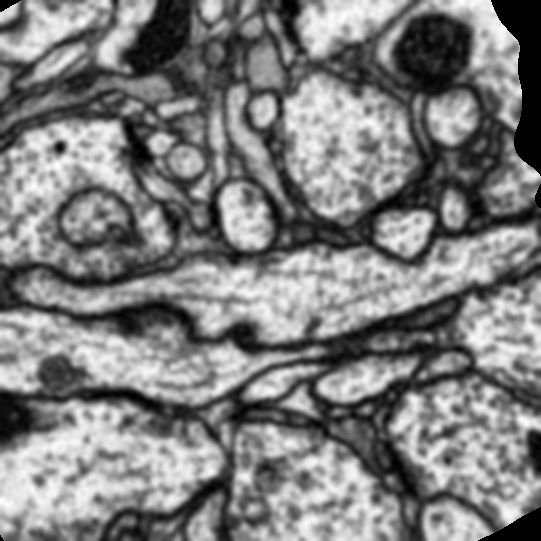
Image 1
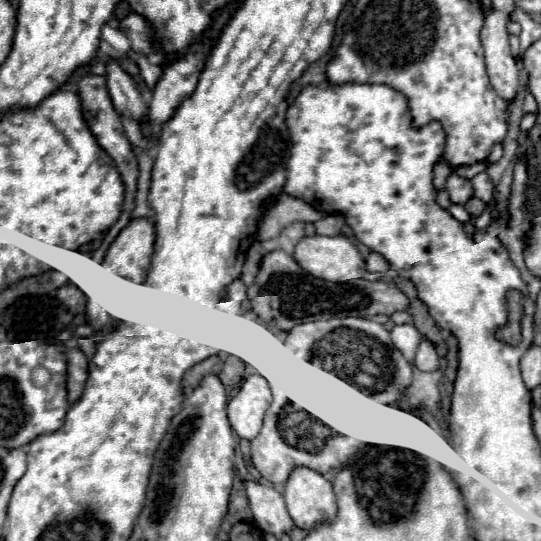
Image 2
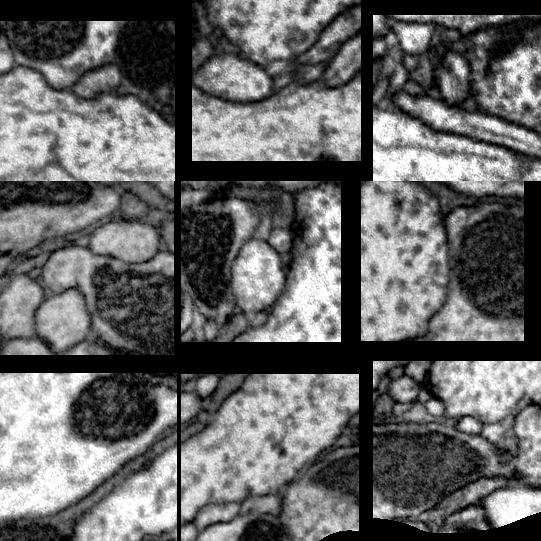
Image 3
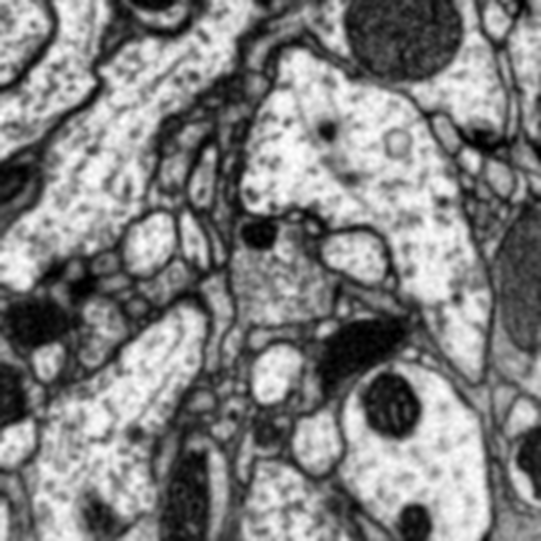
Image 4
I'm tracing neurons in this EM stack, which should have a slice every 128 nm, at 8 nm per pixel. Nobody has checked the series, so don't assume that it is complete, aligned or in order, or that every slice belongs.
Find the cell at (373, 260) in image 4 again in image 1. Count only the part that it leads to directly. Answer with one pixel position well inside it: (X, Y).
(248, 220)

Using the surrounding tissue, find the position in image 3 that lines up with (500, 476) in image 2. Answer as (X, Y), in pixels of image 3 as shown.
(120, 515)

